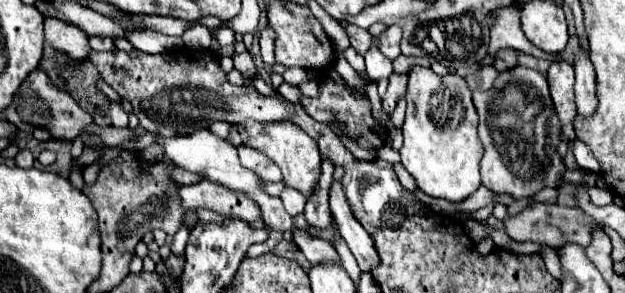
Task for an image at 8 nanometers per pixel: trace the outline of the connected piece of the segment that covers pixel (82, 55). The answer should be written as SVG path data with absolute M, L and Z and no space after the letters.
M51 16L45 18L45 44L75 60L87 60L93 52L89 36L85 36L85 32Z

